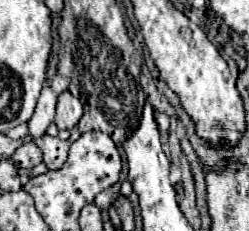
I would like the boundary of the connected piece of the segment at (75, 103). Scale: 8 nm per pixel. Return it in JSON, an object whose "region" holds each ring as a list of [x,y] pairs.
{"region":[[[68,90],[60,94],[58,98],[58,108],[56,108],[56,126],[72,130],[78,120],[82,118],[82,104],[78,98],[74,98]]]}

